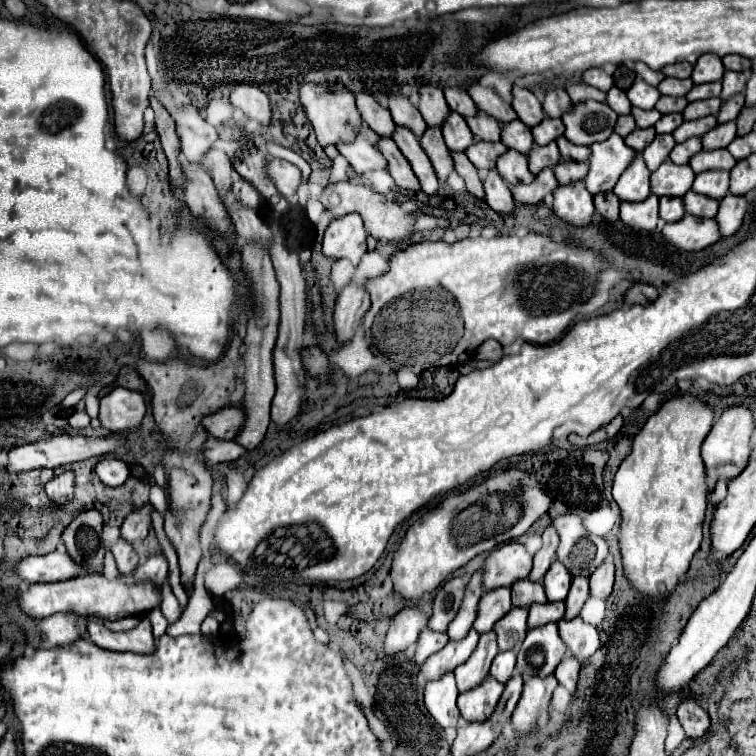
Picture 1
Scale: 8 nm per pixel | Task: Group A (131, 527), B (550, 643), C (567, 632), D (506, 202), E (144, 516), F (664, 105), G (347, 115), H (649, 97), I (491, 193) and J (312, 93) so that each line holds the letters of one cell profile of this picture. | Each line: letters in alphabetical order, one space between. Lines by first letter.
A E
B
C
D I
F
G J
H

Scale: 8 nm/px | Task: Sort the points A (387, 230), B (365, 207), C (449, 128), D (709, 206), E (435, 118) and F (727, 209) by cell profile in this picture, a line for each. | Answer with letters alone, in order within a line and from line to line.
A B
C
D
E
F

